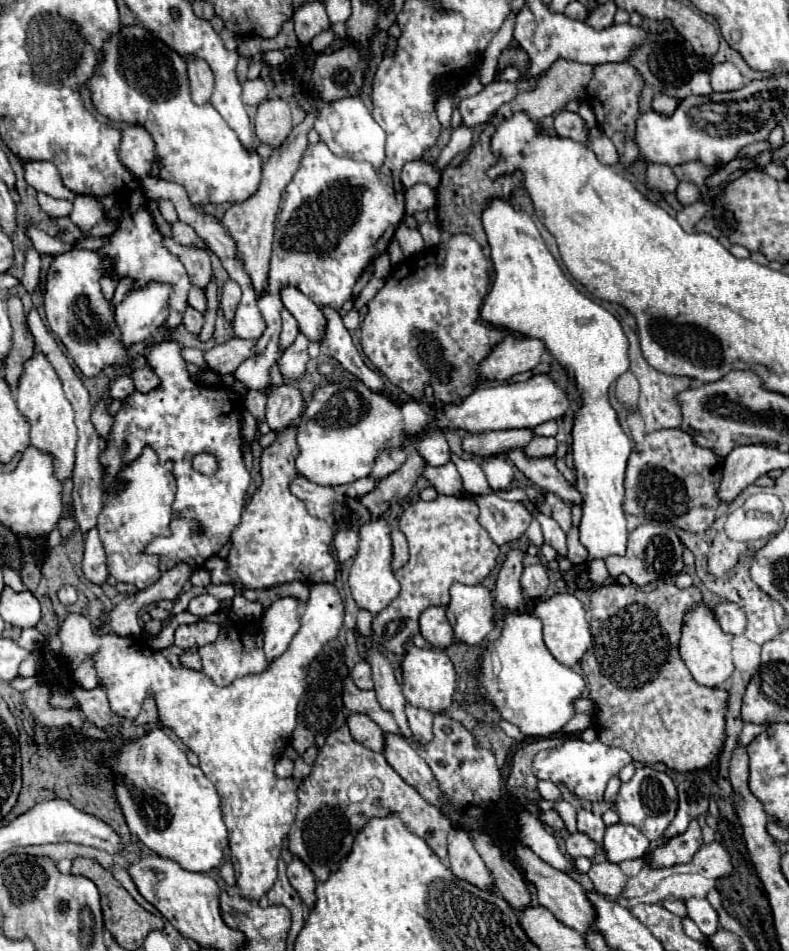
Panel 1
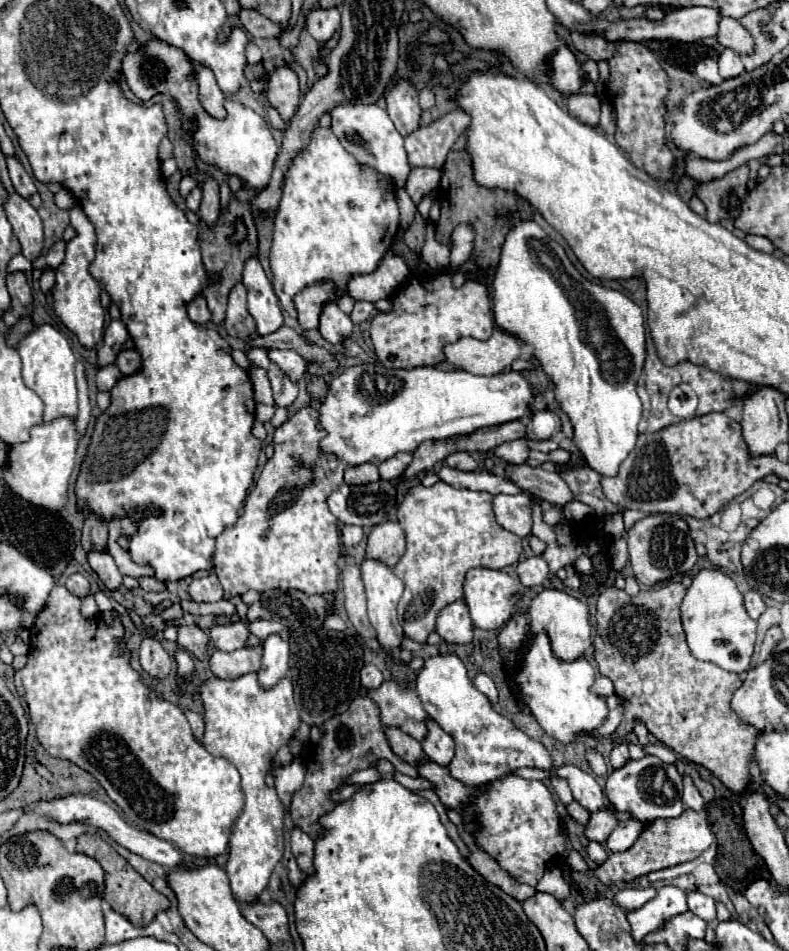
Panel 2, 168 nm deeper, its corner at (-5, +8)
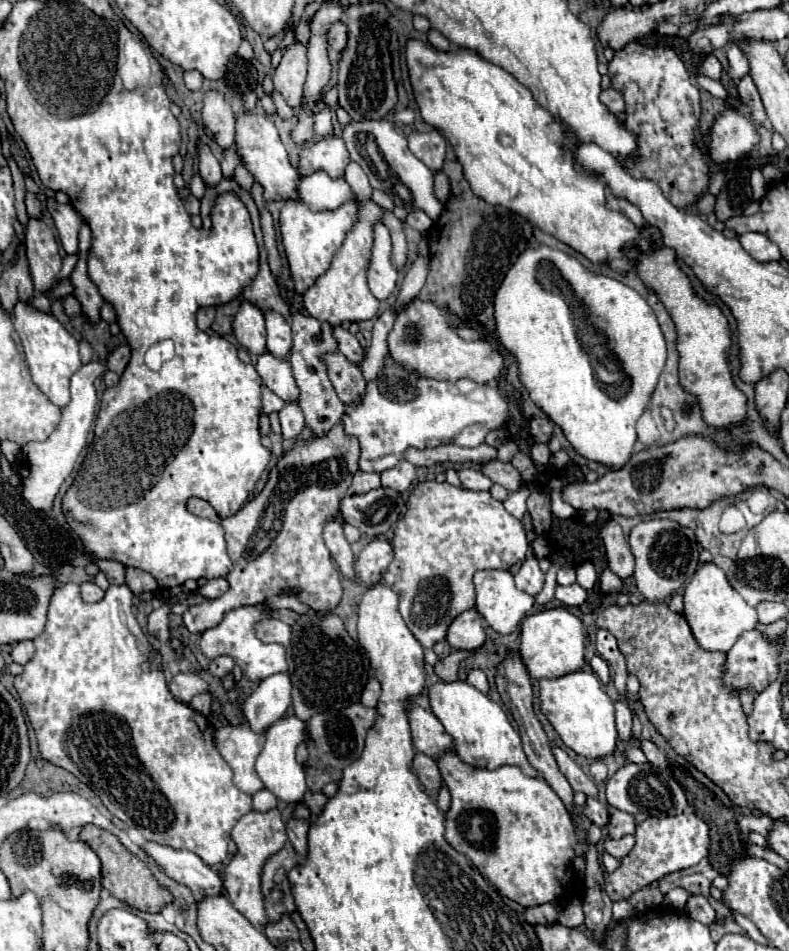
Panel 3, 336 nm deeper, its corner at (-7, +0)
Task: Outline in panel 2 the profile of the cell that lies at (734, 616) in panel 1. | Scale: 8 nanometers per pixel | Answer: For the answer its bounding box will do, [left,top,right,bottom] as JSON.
[744,589,766,619]

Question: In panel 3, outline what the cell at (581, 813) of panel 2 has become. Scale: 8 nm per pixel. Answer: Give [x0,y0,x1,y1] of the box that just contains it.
[586,797,608,827]

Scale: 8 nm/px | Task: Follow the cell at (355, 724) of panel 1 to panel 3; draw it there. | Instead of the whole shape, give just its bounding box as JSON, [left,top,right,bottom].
[414,753,442,797]

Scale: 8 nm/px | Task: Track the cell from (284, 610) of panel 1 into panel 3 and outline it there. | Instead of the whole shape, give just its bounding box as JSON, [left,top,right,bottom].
[242,673,292,733]

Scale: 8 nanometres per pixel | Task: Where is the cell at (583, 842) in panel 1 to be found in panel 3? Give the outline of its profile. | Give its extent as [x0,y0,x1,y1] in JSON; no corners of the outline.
[608,811,636,839]

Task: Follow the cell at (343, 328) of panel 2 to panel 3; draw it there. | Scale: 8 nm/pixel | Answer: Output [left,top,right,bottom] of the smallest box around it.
[334,327,366,365]

